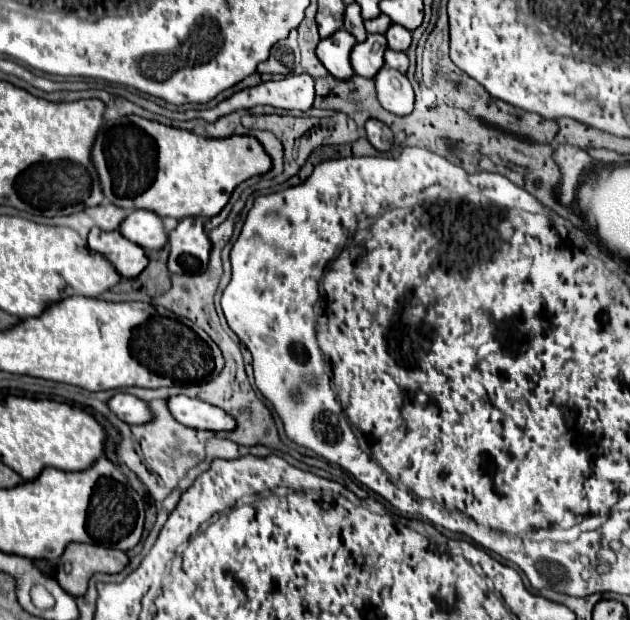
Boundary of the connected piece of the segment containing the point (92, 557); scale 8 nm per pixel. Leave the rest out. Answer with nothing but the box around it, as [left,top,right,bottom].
[55,543,129,597]

